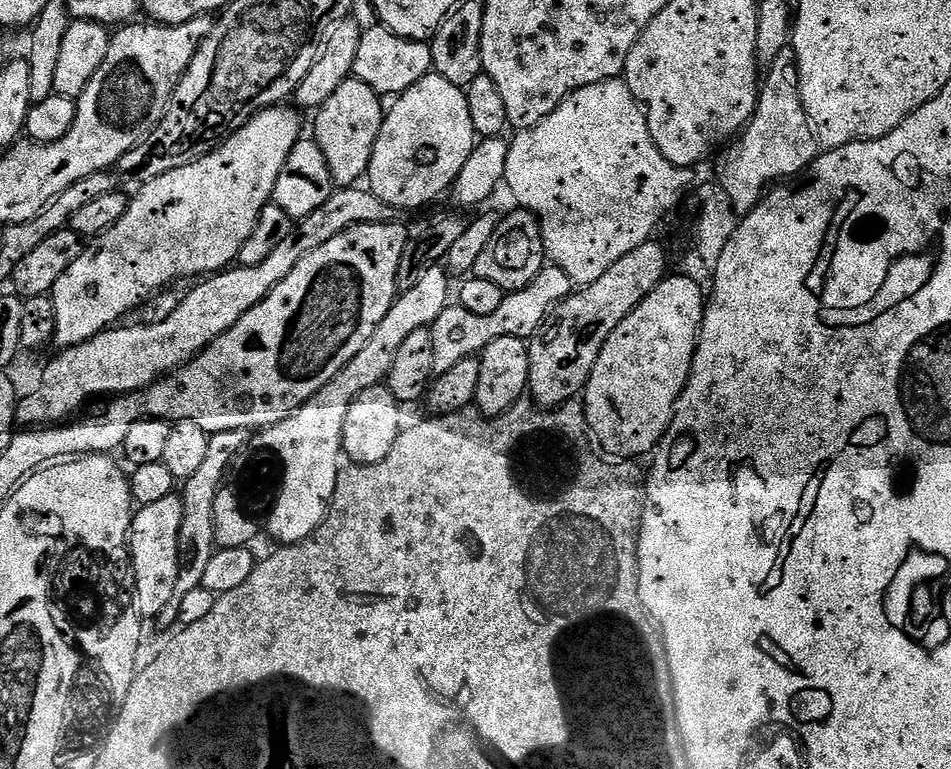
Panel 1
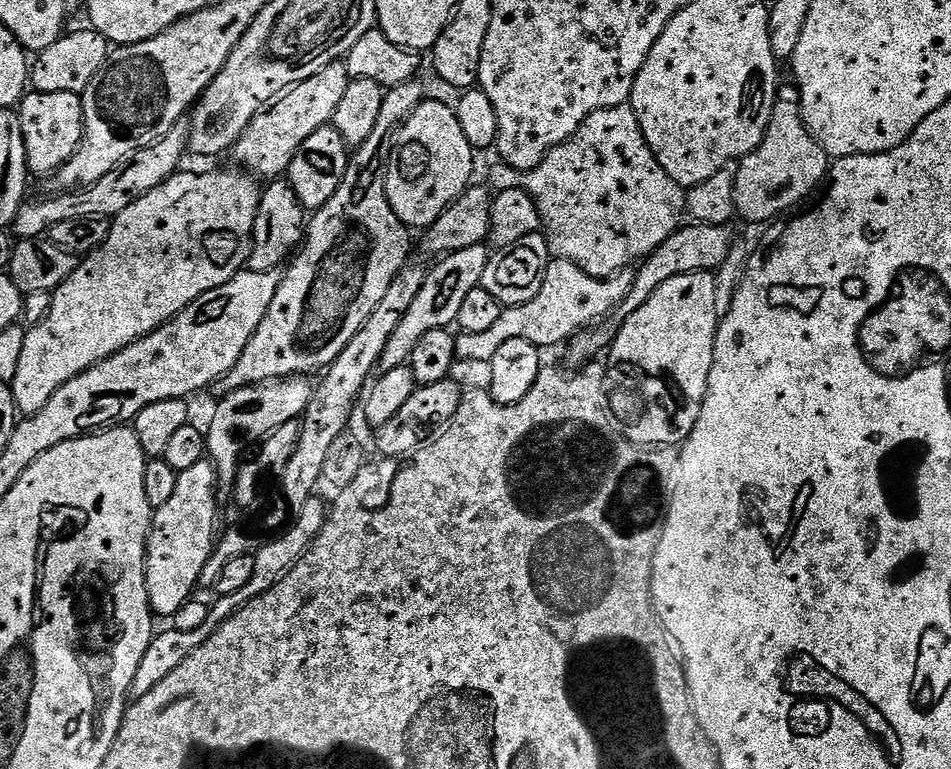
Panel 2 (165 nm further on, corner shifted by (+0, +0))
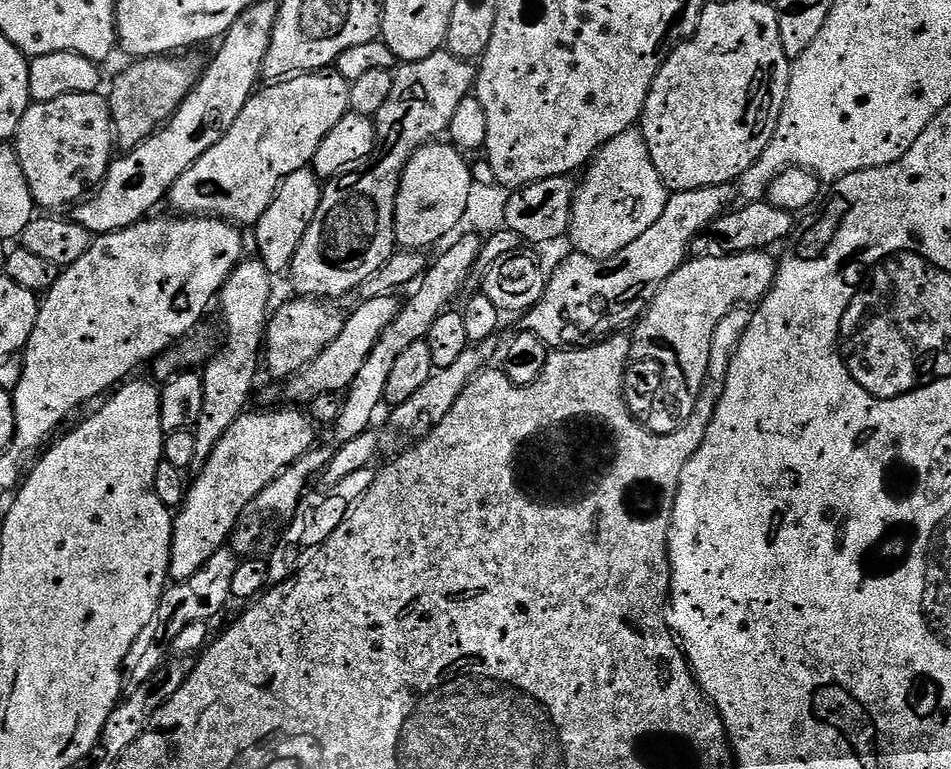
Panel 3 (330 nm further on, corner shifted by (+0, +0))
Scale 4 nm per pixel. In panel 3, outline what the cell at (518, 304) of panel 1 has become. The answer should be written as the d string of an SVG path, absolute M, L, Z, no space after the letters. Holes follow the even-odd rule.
M719 184L698 190L672 192L662 218L658 218L658 222L654 222L654 226L650 226L650 230L642 234L642 238L630 242L626 250L622 250L611 260L591 260L588 256L573 251L572 256L566 257L553 272L550 272L543 299L523 313L523 331L534 333L549 349L555 350L586 348L607 340L615 333L631 329L648 311L649 304L656 301L656 296L665 282L689 259L688 247L729 211L728 203L732 200L732 190L734 192L732 184Z

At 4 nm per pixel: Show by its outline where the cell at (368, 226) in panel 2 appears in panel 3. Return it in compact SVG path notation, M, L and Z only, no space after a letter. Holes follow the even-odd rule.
M441 50L430 54L430 58L422 58L421 60L413 60L411 62L404 62L395 69L394 72L394 90L390 90L390 98L386 98L386 106L382 106L382 110L376 113L374 119L376 121L376 135L378 143L376 149L367 160L359 163L354 168L349 168L346 172L341 172L339 176L329 179L323 185L322 195L320 198L320 205L314 214L312 224L306 230L304 241L300 243L300 248L296 252L296 257L292 259L292 266L290 269L290 276L296 279L296 288L301 297L304 298L334 298L330 296L344 296L347 292L355 293L367 279L375 275L377 271L397 251L398 245L396 243L396 195L400 189L400 178L404 175L404 167L412 161L412 156L415 155L420 148L427 144L433 143L437 138L443 137L450 126L450 118L454 118L454 110L458 110L458 105L467 98L473 91L476 83L477 69L472 68L467 59L462 56L456 56L447 50Z

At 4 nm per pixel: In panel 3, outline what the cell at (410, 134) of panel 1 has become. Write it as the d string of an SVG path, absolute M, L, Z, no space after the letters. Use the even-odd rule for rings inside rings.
M433 142L420 148L412 156L412 161L404 167L400 178L400 189L396 195L396 243L404 250L428 250L431 244L439 242L443 236L452 236L459 220L466 214L467 203L474 193L472 172L459 148L448 142Z

